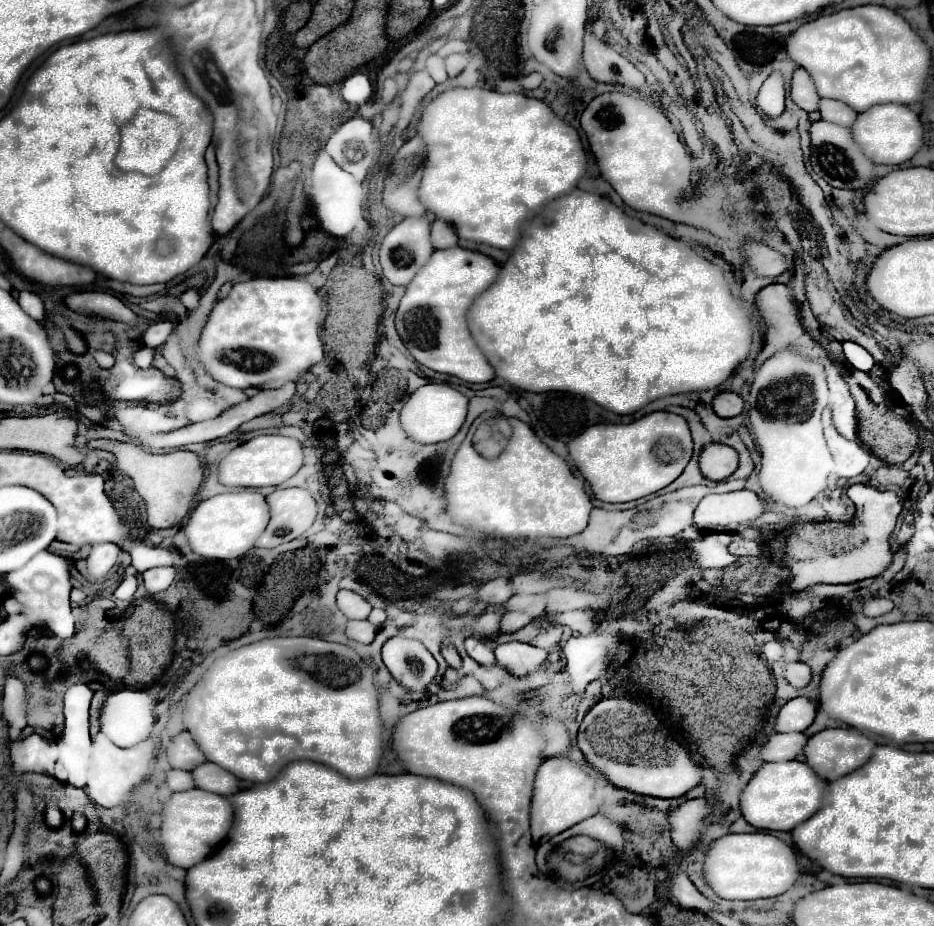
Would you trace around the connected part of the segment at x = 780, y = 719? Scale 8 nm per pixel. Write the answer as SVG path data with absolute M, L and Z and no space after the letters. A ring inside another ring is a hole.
M806 698L788 700L776 716L776 732L804 732L816 718L816 702Z

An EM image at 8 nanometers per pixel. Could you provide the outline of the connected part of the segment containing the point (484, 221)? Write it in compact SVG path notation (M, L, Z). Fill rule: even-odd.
M448 88L424 106L418 126L416 126L416 134L424 144L424 174L422 174L420 188L418 188L420 204L428 212L432 212L438 220L444 220L450 226L454 226L458 238L472 240L478 244L488 244L488 246L494 246L500 250L512 250L512 246L516 246L516 238L520 238L520 226L528 218L532 218L532 214L536 214L536 210L540 210L540 206L546 206L548 202L552 202L552 198L558 198L560 194L568 194L568 190L574 190L578 180L586 172L586 150L580 142L578 132L570 124L560 120L550 110L548 104L544 104L542 100L536 100L536 98L528 98L524 94L502 94L502 92L484 90L484 88Z

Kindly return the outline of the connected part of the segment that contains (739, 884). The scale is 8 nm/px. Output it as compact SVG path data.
M726 834L710 844L702 876L714 894L724 900L754 900L772 898L792 888L800 876L800 868L794 850L772 834Z

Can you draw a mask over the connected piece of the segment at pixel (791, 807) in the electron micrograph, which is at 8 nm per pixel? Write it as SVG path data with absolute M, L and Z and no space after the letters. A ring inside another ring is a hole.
M766 762L758 768L746 788L740 792L740 812L748 824L758 830L792 830L810 818L820 808L820 798L824 798L826 782L816 778L808 766L800 766L804 762Z

